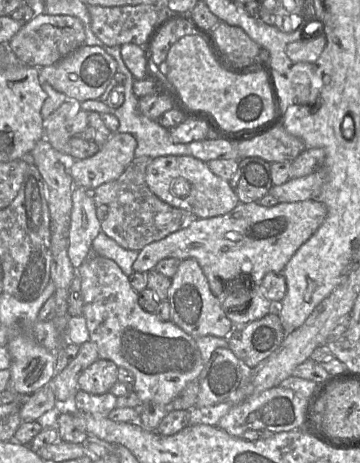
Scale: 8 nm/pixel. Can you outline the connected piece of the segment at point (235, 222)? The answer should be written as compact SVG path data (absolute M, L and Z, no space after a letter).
M305 200L293 203L279 203L273 207L260 206L258 203L239 203L230 212L216 217L197 219L188 227L171 233L167 237L146 245L138 252L133 263L133 271L147 273L156 264L166 258L180 261L195 259L205 274L212 294L221 298L233 289L261 286L263 278L269 272L282 272L295 252L317 231L327 216L326 206L317 200Z

